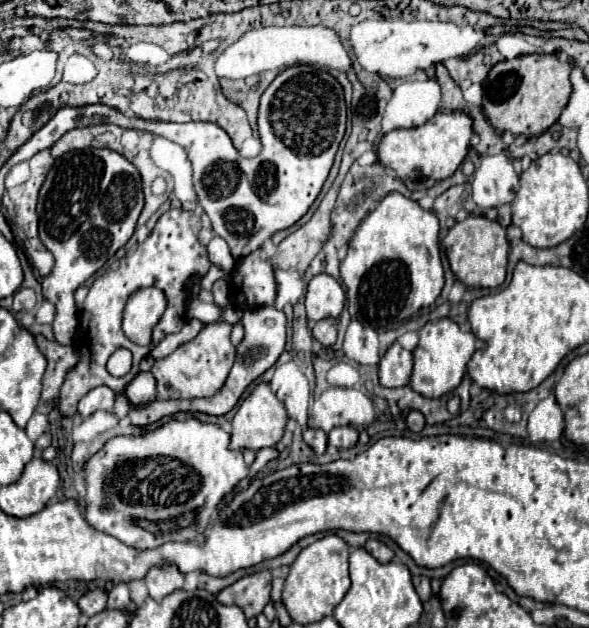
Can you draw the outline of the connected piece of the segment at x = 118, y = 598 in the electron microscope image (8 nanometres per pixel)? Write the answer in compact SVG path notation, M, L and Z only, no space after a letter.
M115 584L115 586L111 588L107 606L113 608L113 610L129 610L129 612L135 612L135 610L137 610L137 604L133 604L133 600L131 600L131 596L129 596L127 584Z

